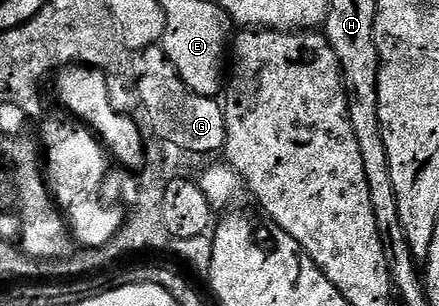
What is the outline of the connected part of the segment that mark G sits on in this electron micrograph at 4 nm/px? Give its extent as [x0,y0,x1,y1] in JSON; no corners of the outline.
[136,44,226,155]

